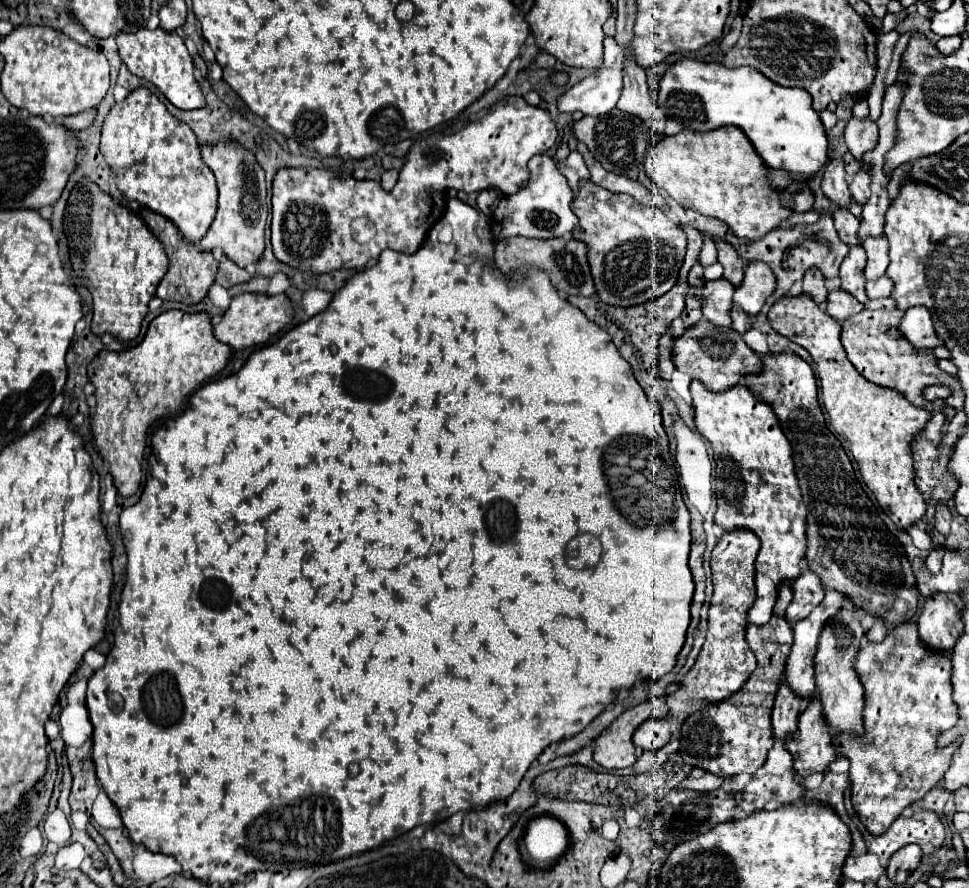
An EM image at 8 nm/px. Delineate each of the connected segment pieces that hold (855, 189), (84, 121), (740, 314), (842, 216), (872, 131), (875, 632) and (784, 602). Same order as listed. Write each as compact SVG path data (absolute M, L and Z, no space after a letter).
M862 169L854 175L852 183L850 183L850 193L852 193L852 199L858 201L860 205L866 203L866 199L870 197L870 175L868 173L862 173Z
M92 109L92 111L82 111L82 113L76 113L76 115L68 115L66 121L64 121L64 125L66 125L72 133L78 133L78 131L90 127L92 121L94 121L94 117L96 117L96 109Z
M732 309L732 329L738 331L738 333L746 333L748 329L752 327L752 321L750 321L750 315L746 315L744 311L740 309Z
M836 209L834 211L834 225L836 225L840 239L846 245L858 245L858 225L860 225L860 221L848 209Z
M852 117L844 131L844 141L850 153L862 161L862 153L870 153L874 145L878 145L878 127L870 119L856 119Z
M878 623L878 625L872 625L872 627L866 631L866 639L878 643L878 641L882 641L882 639L886 637L886 633L888 633L888 627L882 625L882 623Z
M780 585L780 589L778 589L778 601L776 601L776 607L774 607L774 615L784 615L784 611L786 611L786 607L790 605L790 601L792 601L792 591L790 591L790 587L786 587L786 585Z

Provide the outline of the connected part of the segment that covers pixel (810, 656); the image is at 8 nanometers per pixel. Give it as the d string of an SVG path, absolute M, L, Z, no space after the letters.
M826 591L826 597L818 605L818 609L814 609L814 613L810 613L810 617L806 617L806 619L802 619L802 621L798 621L794 625L794 645L792 645L792 653L790 653L788 661L786 661L784 681L794 691L794 695L800 697L800 699L810 699L810 697L816 695L816 689L814 689L814 653L816 653L818 637L820 637L820 631L822 631L824 623L834 613L838 613L838 609L842 609L842 605L846 601L848 599L842 593L838 593L838 591Z

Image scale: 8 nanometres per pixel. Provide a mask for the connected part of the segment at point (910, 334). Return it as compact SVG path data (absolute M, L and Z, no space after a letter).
M910 307L904 313L900 331L918 349L934 349L938 345L944 345L944 341L938 341L938 335L934 331L934 325L926 307Z

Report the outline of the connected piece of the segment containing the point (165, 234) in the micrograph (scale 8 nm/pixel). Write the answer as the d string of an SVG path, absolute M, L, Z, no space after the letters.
M142 207L138 211L138 215L146 223L146 227L152 231L152 235L158 241L162 241L164 251L168 255L168 271L158 285L156 297L160 297L162 301L178 301L178 303L186 303L186 305L200 303L206 297L210 285L214 283L216 269L218 269L218 263L212 257L212 253L202 253L202 251L198 251L198 247L194 243L188 243L182 237L178 237L180 235L178 229L174 225L170 225L170 221L166 217L162 217L162 215L146 209L146 207Z

